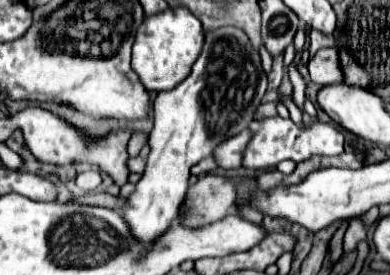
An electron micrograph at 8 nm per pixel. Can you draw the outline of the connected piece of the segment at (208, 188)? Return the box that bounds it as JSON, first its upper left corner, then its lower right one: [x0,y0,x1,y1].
[180,175,236,227]

